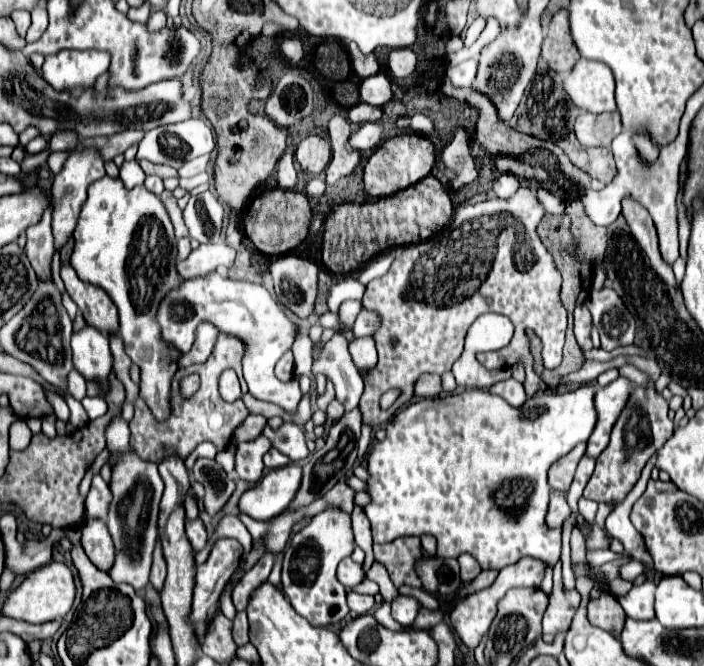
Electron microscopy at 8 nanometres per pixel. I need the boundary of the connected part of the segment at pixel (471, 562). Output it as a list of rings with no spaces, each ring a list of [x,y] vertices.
[[[468,553],[460,555],[458,561],[460,561],[460,577],[462,577],[462,582],[464,583],[471,582],[482,571],[480,565],[478,565],[478,561],[472,555],[468,555]]]

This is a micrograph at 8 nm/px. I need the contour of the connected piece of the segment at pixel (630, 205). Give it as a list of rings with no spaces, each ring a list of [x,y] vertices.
[[[626,195],[622,199],[622,217],[626,219],[628,227],[632,229],[632,235],[636,237],[636,241],[640,243],[640,247],[646,251],[646,255],[652,261],[652,267],[656,269],[656,273],[668,283],[674,285],[674,273],[672,267],[666,265],[660,257],[658,251],[658,237],[656,237],[656,229],[654,223],[650,221],[650,215],[646,211],[646,207],[642,203],[638,203],[636,199],[632,199],[630,195]]]

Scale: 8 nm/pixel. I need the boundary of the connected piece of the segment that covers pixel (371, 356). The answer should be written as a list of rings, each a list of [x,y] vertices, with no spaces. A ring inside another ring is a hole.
[[[360,337],[350,343],[350,355],[360,369],[371,369],[376,363],[376,343],[372,337]]]

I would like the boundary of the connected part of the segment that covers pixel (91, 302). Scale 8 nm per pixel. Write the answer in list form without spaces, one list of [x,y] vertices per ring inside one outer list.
[[[70,265],[62,267],[60,275],[66,285],[68,295],[82,311],[86,325],[102,331],[104,335],[114,335],[120,327],[118,325],[118,309],[112,303],[112,299],[108,297],[108,293],[102,291],[100,287],[92,287],[88,283],[80,281],[76,271]]]

